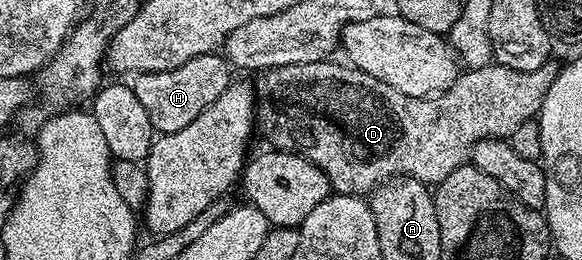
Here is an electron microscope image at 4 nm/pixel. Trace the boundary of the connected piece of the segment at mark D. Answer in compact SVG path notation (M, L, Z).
M325 59L314 63L298 63L297 65L279 65L273 69L265 69L259 74L260 77L254 81L254 92L256 95L256 115L258 118L259 132L264 132L264 137L269 141L271 148L276 151L286 153L299 153L310 163L317 165L328 177L328 182L332 184L333 190L340 195L368 195L377 185L382 185L386 181L396 178L423 181L429 187L435 187L450 175L459 165L465 164L469 160L472 148L482 139L487 137L498 137L501 139L511 138L522 123L533 120L539 114L542 103L546 99L546 91L550 91L550 83L554 83L558 69L555 64L549 63L538 67L538 71L514 71L505 65L490 64L486 67L478 67L461 72L452 86L443 93L435 94L431 97L411 97L402 95L394 91L386 83L366 75L360 69L353 69L351 64L335 65L335 60Z

